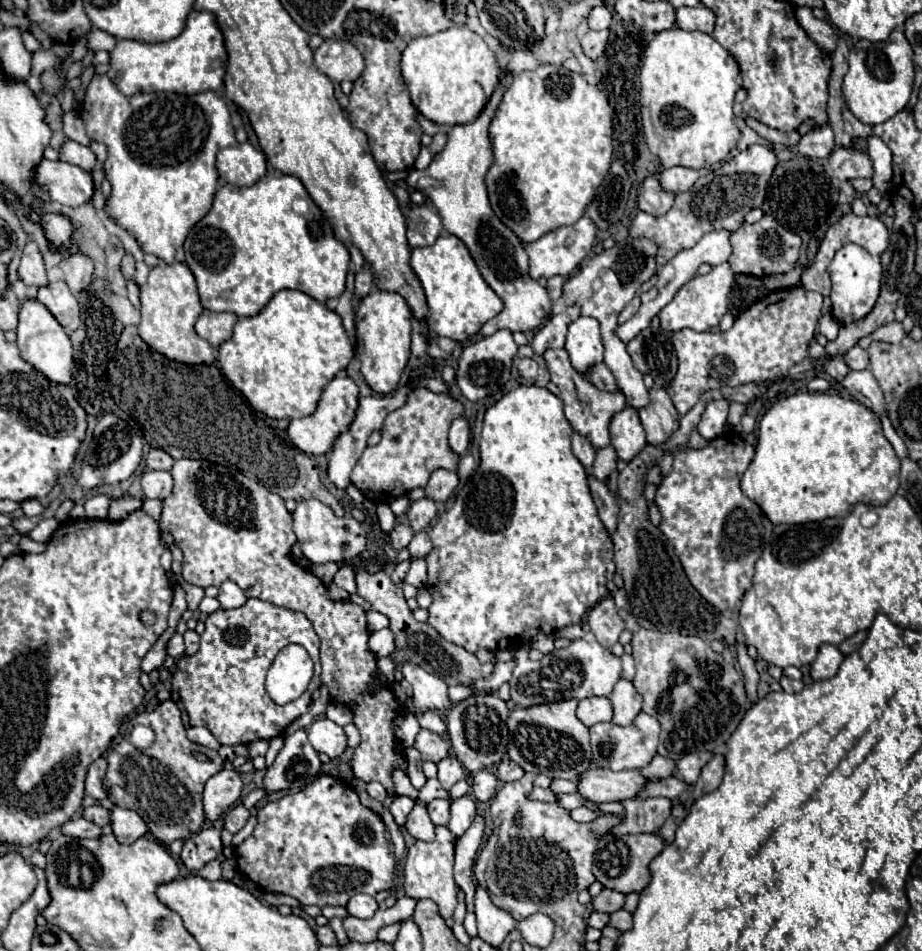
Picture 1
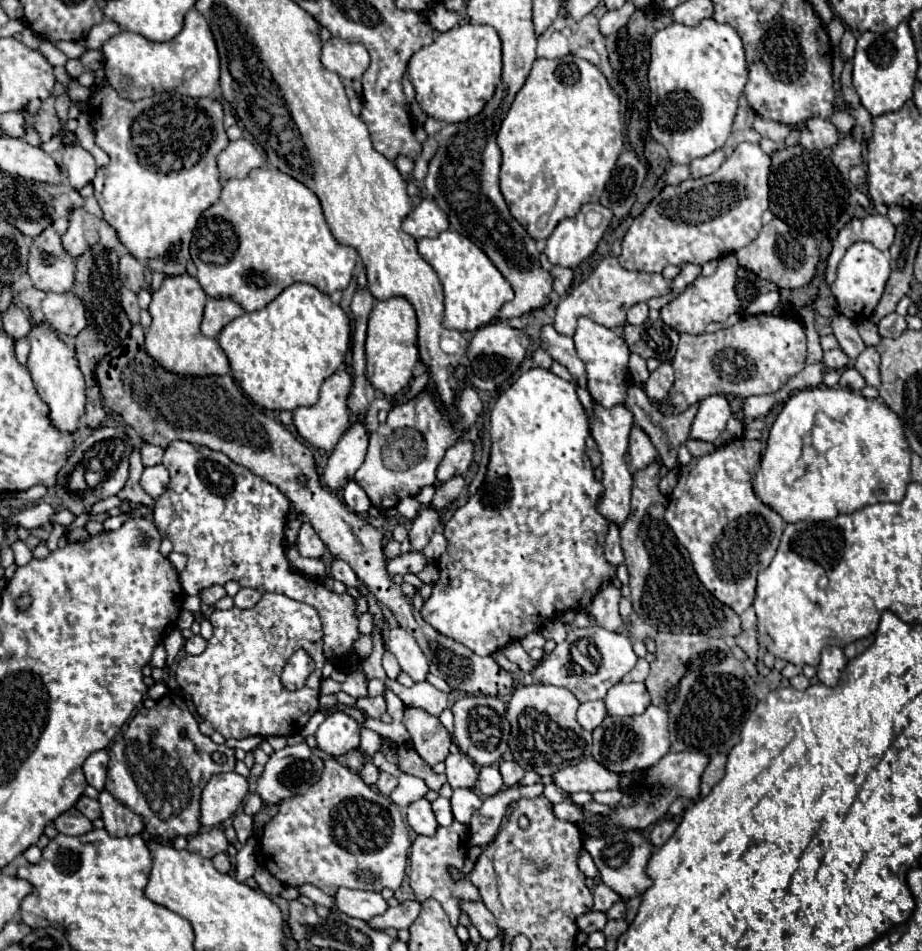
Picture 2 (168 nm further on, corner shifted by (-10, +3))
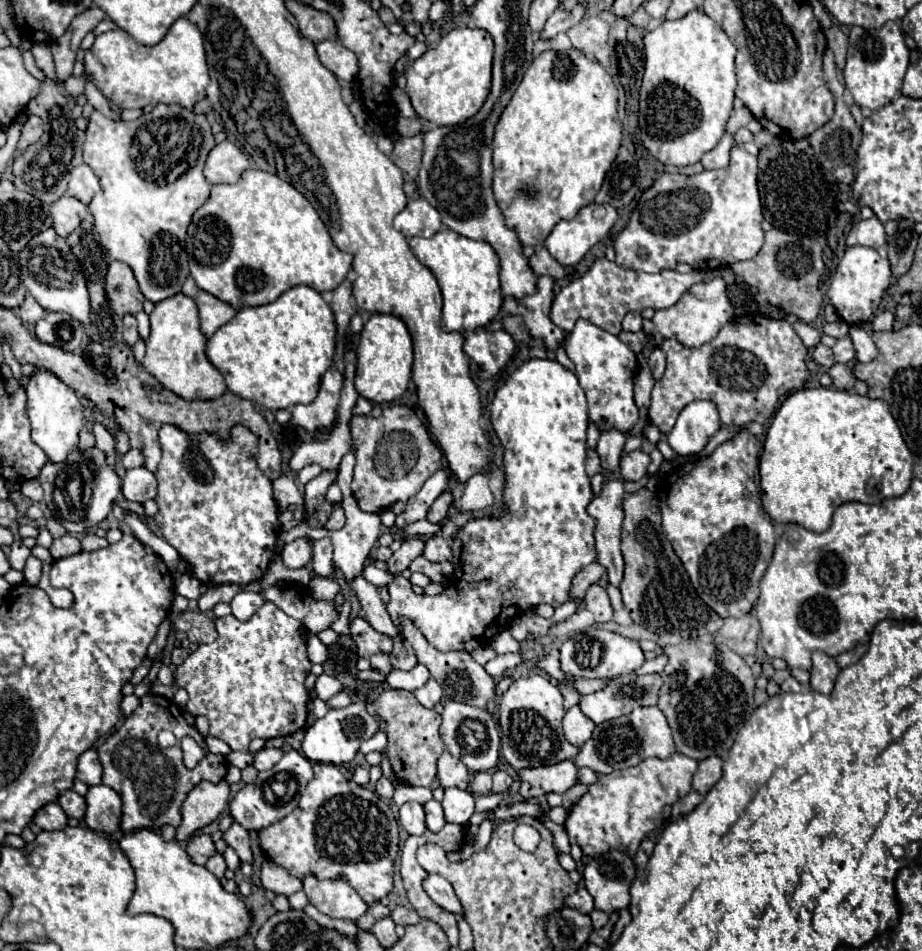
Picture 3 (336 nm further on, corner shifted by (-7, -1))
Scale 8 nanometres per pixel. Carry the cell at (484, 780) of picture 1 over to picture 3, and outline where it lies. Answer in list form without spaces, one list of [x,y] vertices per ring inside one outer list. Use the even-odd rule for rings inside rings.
[[[474,773],[470,781],[470,791],[474,795],[488,795],[492,791],[492,775],[490,773]]]

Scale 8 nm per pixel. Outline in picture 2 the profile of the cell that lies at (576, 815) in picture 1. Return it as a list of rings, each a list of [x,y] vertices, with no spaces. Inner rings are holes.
[[[569,799],[563,801],[563,803],[559,803],[559,805],[555,805],[555,815],[557,815],[559,819],[567,819],[567,821],[573,821],[573,823],[577,823],[577,825],[581,825],[583,819],[585,819],[583,807],[575,805],[575,803],[569,801]]]

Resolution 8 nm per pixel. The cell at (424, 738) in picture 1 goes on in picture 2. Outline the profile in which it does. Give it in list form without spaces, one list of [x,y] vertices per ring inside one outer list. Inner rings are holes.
[[[405,707],[403,725],[411,733],[413,749],[431,767],[435,767],[439,761],[445,761],[451,747],[451,735],[437,717],[425,713],[423,709]]]

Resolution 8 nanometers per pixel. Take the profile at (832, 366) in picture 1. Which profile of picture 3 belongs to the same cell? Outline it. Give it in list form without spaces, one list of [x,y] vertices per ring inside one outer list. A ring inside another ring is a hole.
[[[816,345],[814,347],[814,351],[812,351],[812,357],[814,357],[814,361],[818,363],[818,365],[822,365],[822,367],[832,367],[834,365],[834,357],[832,357],[832,349],[830,347],[826,347],[826,345]]]

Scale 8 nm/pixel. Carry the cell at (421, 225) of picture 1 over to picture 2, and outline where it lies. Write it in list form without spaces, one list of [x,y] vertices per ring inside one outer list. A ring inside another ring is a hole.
[[[423,199],[403,221],[403,231],[415,239],[439,237],[439,233],[447,231],[447,227],[447,215],[433,199]]]

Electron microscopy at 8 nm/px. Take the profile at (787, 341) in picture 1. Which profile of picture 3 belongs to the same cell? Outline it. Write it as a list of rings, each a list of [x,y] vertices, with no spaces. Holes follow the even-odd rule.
[[[742,315],[728,321],[712,341],[704,343],[698,349],[688,349],[680,345],[676,339],[666,339],[662,343],[662,349],[668,355],[666,371],[652,389],[652,409],[648,409],[648,417],[664,435],[668,435],[670,429],[674,427],[678,413],[696,399],[712,401],[718,407],[722,425],[726,427],[744,427],[750,421],[764,423],[768,417],[776,413],[776,405],[780,405],[782,397],[802,389],[804,383],[810,379],[810,369],[806,365],[808,347],[802,343],[798,333],[786,319]]]

